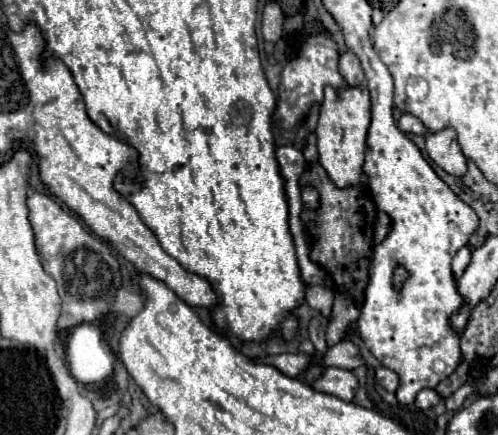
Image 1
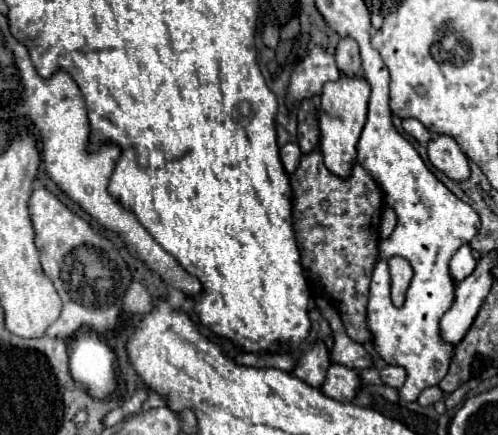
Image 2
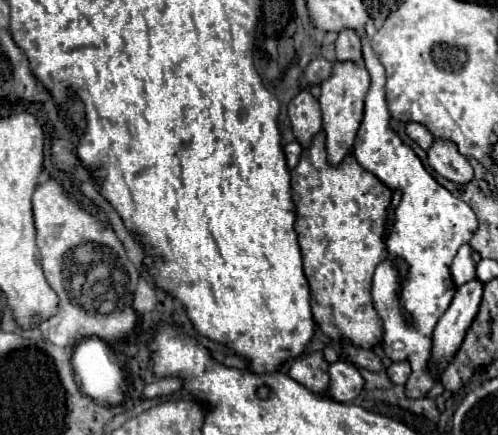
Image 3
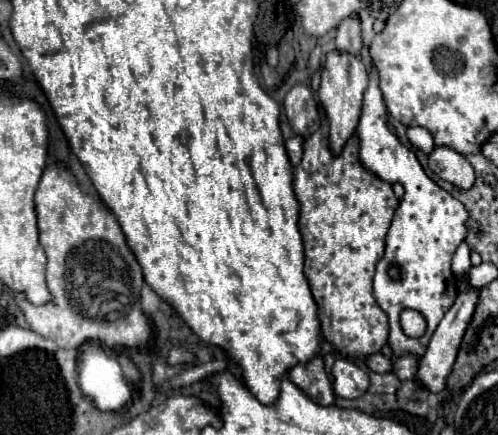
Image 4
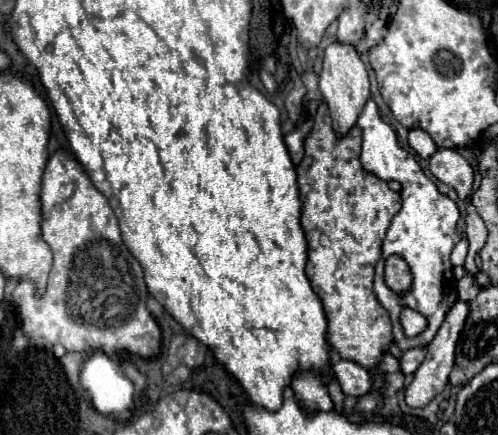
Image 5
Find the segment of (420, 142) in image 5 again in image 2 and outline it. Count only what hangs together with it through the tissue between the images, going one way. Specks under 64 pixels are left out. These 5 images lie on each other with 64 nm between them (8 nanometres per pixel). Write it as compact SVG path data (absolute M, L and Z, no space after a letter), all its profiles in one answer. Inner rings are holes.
M406 118L406 120L402 120L402 128L404 128L410 136L414 136L418 142L428 142L428 140L430 140L428 130L426 130L416 118Z

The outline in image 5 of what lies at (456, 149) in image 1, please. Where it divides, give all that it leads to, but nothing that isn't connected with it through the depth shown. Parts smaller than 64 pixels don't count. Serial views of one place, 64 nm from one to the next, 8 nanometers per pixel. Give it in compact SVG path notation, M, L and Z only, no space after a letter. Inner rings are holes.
M438 148L430 156L428 168L438 180L442 180L444 184L452 184L452 188L458 192L462 200L470 194L474 182L474 170L468 164L468 160L462 154L458 154L458 150Z

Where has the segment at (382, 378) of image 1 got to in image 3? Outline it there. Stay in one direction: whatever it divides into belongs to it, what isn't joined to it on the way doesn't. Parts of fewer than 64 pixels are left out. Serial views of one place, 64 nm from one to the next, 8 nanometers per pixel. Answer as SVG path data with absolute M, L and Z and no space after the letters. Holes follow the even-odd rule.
M394 362L392 366L386 368L386 376L390 378L392 384L406 384L406 380L410 376L408 362Z

